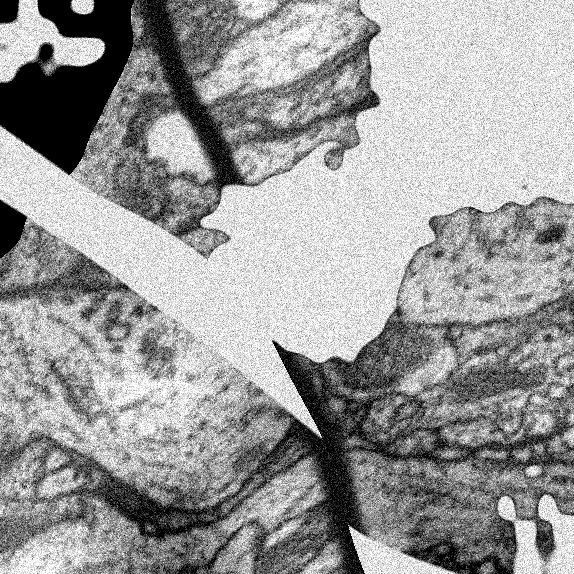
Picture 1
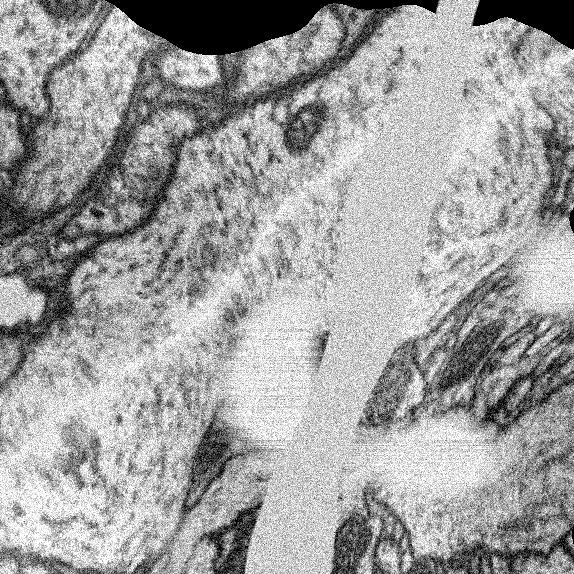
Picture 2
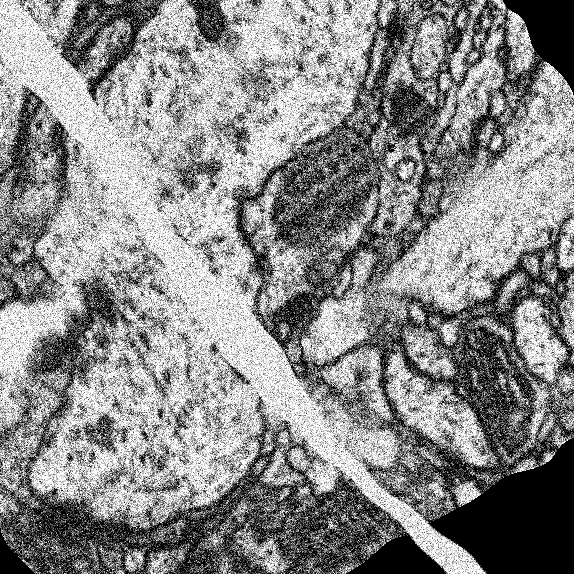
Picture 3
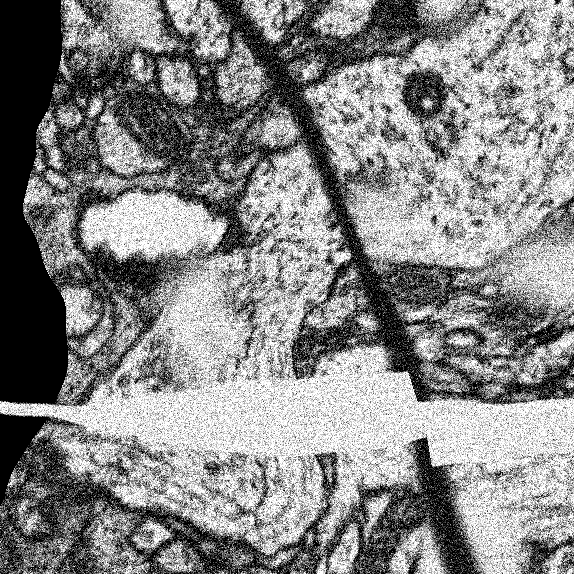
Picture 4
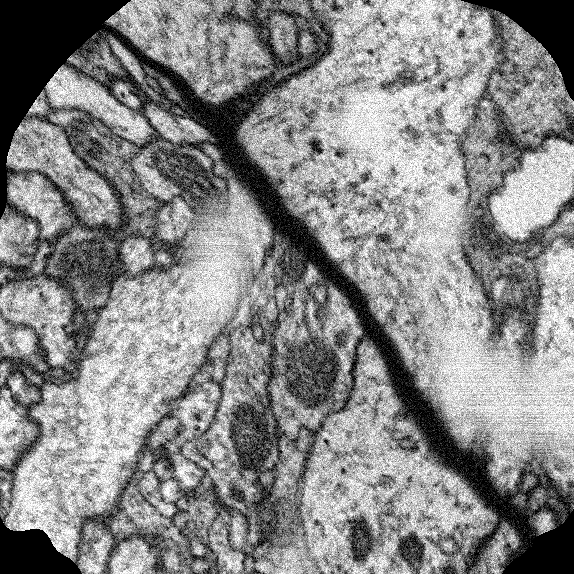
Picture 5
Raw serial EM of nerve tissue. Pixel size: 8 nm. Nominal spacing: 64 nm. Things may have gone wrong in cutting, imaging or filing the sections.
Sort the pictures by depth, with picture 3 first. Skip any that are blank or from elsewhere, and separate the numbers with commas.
3, 4, 2, 1, 5

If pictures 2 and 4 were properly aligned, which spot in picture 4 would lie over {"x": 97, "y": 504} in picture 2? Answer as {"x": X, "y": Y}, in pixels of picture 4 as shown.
{"x": 227, "y": 483}

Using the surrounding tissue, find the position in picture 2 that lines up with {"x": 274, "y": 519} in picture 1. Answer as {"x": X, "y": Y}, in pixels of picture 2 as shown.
{"x": 207, "y": 541}

